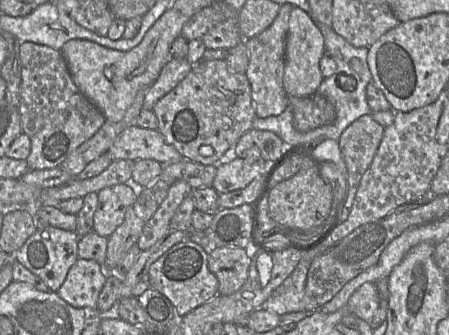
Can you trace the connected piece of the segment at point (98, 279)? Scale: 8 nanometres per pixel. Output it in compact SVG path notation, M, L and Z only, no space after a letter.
M79 258L69 269L66 279L56 293L72 307L93 312L96 311L106 277L104 266L94 260Z

